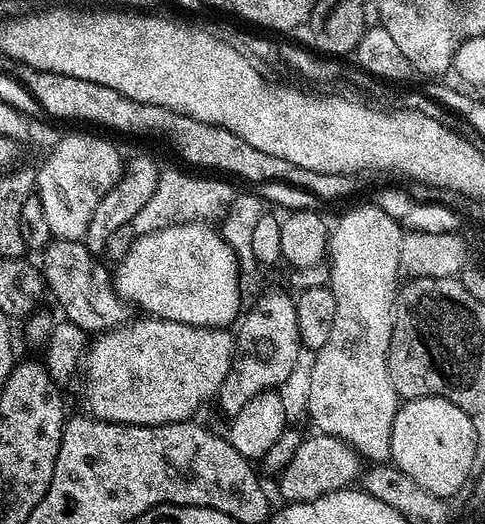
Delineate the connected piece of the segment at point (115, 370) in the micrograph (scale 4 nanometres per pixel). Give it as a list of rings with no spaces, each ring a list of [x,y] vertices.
[[[153,316],[143,317],[143,322],[131,320],[124,326],[118,326],[114,330],[103,330],[89,343],[88,353],[84,358],[84,374],[86,370],[86,383],[82,386],[82,402],[86,405],[85,413],[92,418],[98,418],[100,421],[122,423],[124,425],[136,426],[156,426],[167,425],[169,422],[184,422],[193,419],[198,409],[205,404],[206,401],[213,399],[218,393],[220,384],[224,384],[224,380],[228,376],[230,366],[234,362],[236,353],[236,338],[229,329],[211,328],[209,326],[193,326],[192,324],[184,324],[176,320],[168,320],[167,318],[156,318]]]

